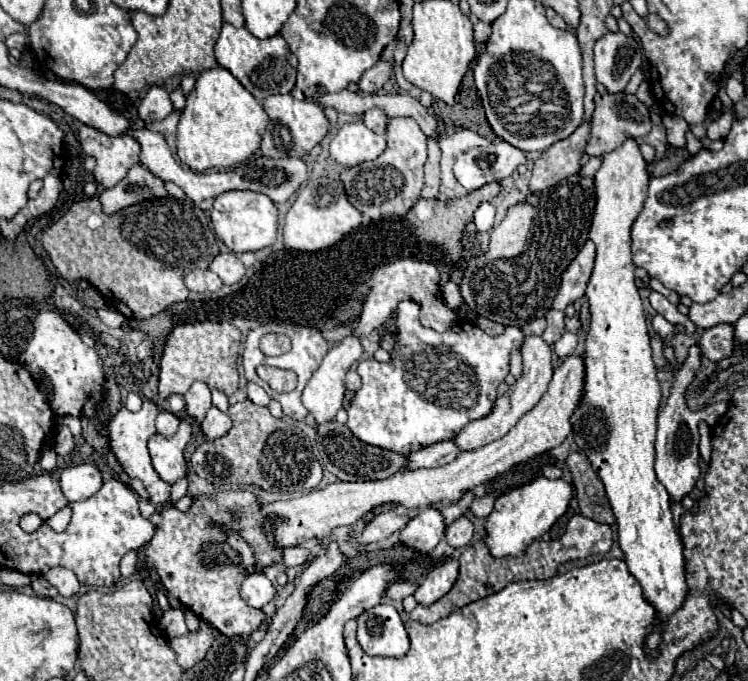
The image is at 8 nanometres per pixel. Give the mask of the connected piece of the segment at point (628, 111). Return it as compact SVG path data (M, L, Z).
M603 94L595 96L595 110L591 116L591 134L585 146L587 156L603 156L607 152L613 152L623 144L625 138L639 138L649 134L651 130L651 120L649 120L649 110L645 104L637 100L637 96L629 94Z

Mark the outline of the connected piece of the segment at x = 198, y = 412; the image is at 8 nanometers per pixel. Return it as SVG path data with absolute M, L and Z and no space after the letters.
M195 382L189 392L185 394L187 400L187 414L195 418L195 422L201 422L211 408L211 390L205 382Z

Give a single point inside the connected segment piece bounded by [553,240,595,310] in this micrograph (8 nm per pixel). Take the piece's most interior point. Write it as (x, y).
(574, 281)

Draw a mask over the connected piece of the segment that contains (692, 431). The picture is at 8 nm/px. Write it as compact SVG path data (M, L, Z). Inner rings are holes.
M691 346L687 360L677 366L671 396L669 396L665 408L659 412L659 428L657 428L657 442L655 442L655 452L657 452L655 472L657 472L657 480L669 492L671 504L681 502L695 488L695 482L699 478L699 422L705 421L710 426L714 426L728 408L727 401L716 402L699 411L687 408L683 392L685 392L687 384L693 380L695 370L699 370L699 364L701 364L699 348Z

